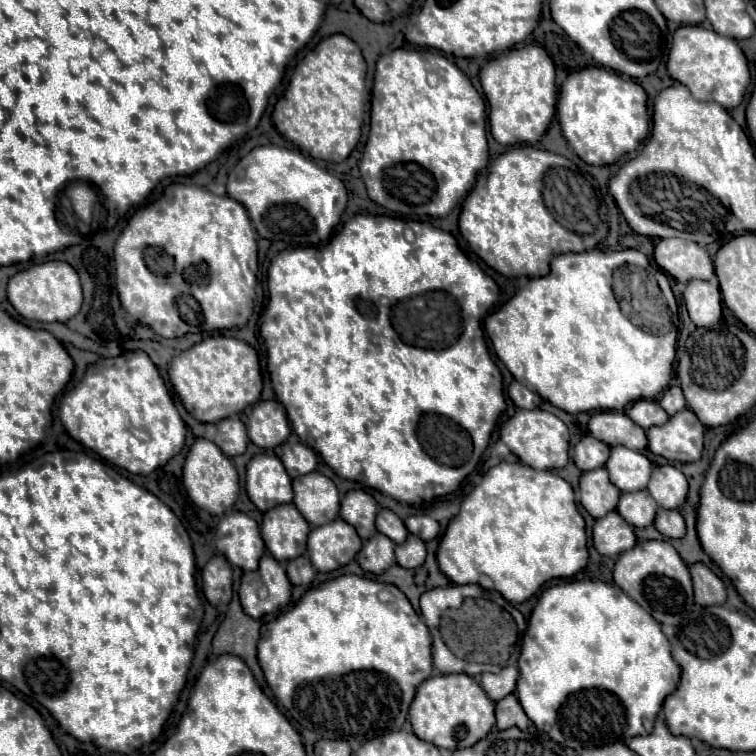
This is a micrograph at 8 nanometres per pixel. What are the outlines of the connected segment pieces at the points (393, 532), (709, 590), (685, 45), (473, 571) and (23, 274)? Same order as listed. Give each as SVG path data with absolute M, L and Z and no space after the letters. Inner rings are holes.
M381 509L377 513L377 519L375 519L375 525L377 525L377 531L391 537L391 541L399 543L399 541L405 541L407 537L407 527L403 525L403 521L399 519L397 513L393 513L391 509Z
M703 563L689 565L695 589L695 601L699 605L723 605L727 599L727 591L723 581Z
M683 25L673 33L667 71L673 79L687 85L699 101L715 101L725 109L735 109L743 101L743 93L751 81L747 59L737 41L701 25Z
M499 463L491 467L481 485L477 485L461 505L461 513L451 519L437 549L439 569L449 575L453 583L477 583L485 589L499 591L507 601L521 603L535 595L535 591L559 577L571 577L585 569L589 561L585 521L575 505L571 485L551 471L537 471L523 463Z
M45 261L15 273L7 285L7 297L17 313L29 321L69 321L81 309L81 283L75 269L65 261Z

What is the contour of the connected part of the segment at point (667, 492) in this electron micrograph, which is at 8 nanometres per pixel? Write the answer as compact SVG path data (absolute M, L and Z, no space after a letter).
M667 463L653 469L647 491L663 509L677 509L687 497L687 479L677 467Z

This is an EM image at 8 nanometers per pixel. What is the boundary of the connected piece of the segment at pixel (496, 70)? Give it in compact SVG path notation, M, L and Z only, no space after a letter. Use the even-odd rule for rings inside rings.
M525 45L499 55L485 63L479 71L483 93L489 101L489 129L497 143L517 145L517 143L537 143L548 130L555 115L557 87L555 87L555 65L547 51L539 45Z

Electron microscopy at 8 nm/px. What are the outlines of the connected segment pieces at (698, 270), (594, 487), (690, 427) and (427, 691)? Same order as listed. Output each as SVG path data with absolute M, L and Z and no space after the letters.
M677 237L661 239L655 245L655 261L667 275L675 277L681 283L687 283L695 277L703 281L711 281L715 277L709 253L693 241Z
M605 467L593 469L593 471L585 471L581 475L581 485L579 485L579 501L581 505L593 515L593 517L605 517L609 511L615 511L617 503L619 503L619 495L621 491L611 483L609 473Z
M691 409L673 415L665 425L647 429L649 449L669 461L691 463L701 457L705 425Z
M465 673L437 675L425 679L417 687L409 709L409 721L421 741L445 749L461 749L475 745L475 741L487 737L487 733L495 727L495 705L473 677Z

